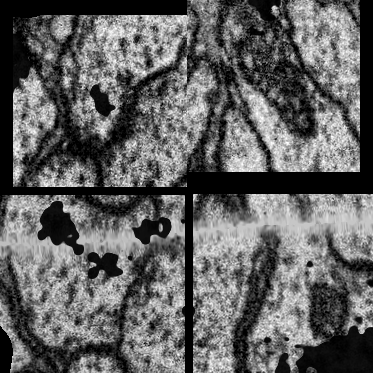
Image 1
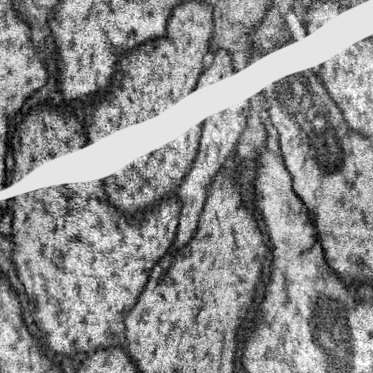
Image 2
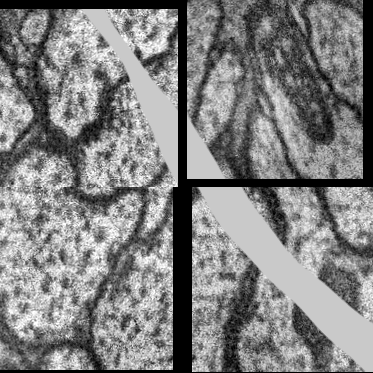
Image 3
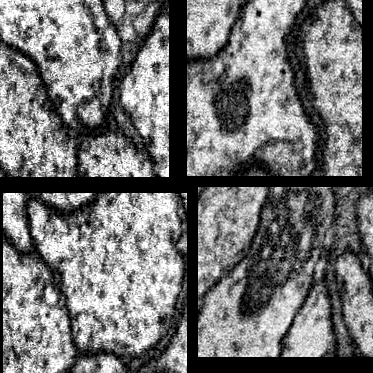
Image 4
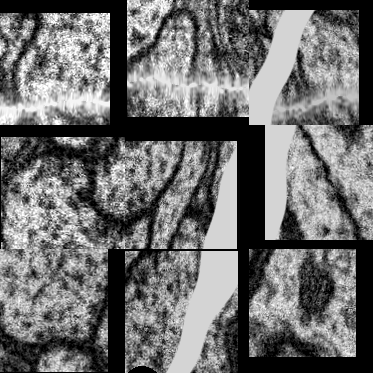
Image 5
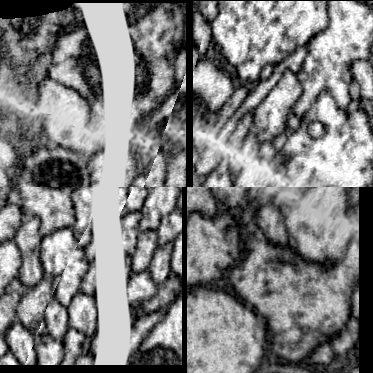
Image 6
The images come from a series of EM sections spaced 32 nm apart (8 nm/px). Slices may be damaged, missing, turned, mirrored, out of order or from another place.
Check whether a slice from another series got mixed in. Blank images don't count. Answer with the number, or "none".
6

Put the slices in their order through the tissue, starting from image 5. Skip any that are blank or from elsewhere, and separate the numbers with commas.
5, 4, 1, 3, 2

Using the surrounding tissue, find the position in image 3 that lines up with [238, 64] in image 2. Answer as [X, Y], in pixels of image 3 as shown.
[247, 53]

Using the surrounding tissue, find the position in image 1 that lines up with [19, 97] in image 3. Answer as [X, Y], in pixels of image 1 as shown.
[45, 95]

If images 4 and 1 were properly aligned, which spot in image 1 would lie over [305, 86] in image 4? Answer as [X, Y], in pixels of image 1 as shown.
[254, 289]

